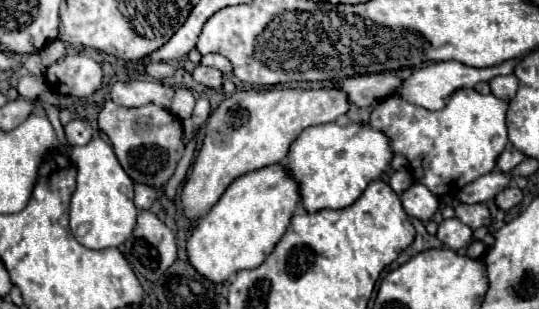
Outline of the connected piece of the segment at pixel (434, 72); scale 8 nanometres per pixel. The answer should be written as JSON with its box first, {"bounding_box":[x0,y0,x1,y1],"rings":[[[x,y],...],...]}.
{"bounding_box":[398,60,514,110],"rings":[[[508,60],[508,62],[502,62],[500,66],[490,66],[490,68],[470,68],[470,66],[464,66],[460,62],[434,62],[434,64],[428,64],[416,72],[412,72],[410,78],[404,80],[404,86],[402,90],[398,90],[398,94],[402,94],[402,98],[406,98],[408,102],[416,104],[416,106],[422,106],[422,108],[428,108],[428,110],[440,110],[444,104],[446,104],[446,98],[460,90],[460,88],[474,88],[478,82],[490,82],[494,76],[506,76],[506,74],[512,74],[514,72],[514,60]]]}

